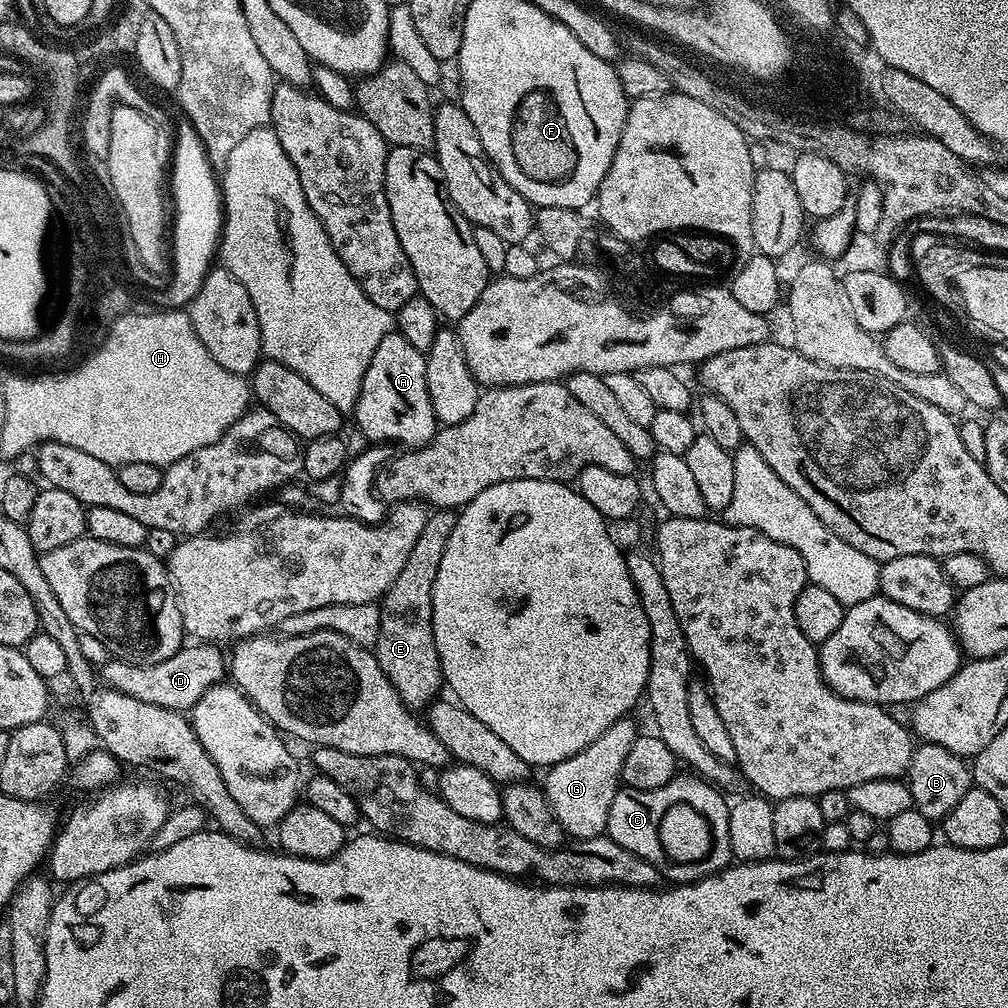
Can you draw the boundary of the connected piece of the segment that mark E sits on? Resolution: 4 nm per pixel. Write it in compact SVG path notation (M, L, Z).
M450 508L429 515L426 526L422 526L422 534L418 534L418 542L414 542L414 550L410 550L410 558L406 558L406 566L402 566L402 574L394 578L390 590L379 601L380 625L374 653L383 674L409 710L427 709L445 687L432 633L432 587L434 578L438 578L438 566L456 525L456 517L457 513Z

